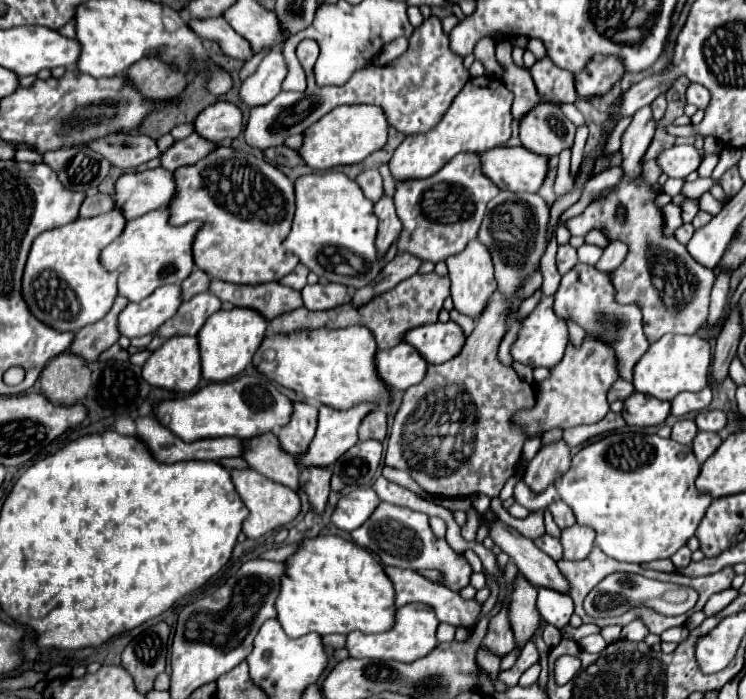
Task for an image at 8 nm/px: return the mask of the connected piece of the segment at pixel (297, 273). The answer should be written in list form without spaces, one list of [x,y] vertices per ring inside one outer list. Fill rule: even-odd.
[[[297,265],[295,267],[295,271],[291,273],[291,275],[287,275],[281,283],[283,285],[287,285],[287,287],[291,287],[291,289],[297,289],[297,291],[301,291],[305,285],[307,285],[307,273],[309,273],[309,269],[305,267],[305,265]]]

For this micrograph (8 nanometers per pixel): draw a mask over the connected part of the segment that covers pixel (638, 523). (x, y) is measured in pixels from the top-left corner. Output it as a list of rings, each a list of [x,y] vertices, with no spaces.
[[[621,431],[595,441],[595,447],[583,447],[555,487],[575,511],[577,523],[595,529],[595,545],[605,555],[641,565],[671,557],[695,535],[711,505],[711,495],[695,487],[699,471],[691,447],[659,435]]]

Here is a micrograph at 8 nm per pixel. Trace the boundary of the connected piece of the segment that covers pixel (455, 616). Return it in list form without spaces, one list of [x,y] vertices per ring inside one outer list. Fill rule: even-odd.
[[[385,567],[385,573],[389,575],[389,579],[393,581],[395,585],[395,593],[397,593],[397,599],[395,603],[399,607],[407,605],[407,603],[425,603],[429,607],[435,609],[437,613],[437,619],[443,621],[443,623],[449,623],[453,627],[465,627],[465,629],[475,629],[477,621],[479,621],[479,615],[481,615],[481,603],[471,599],[463,599],[457,591],[451,591],[449,587],[443,587],[441,583],[433,583],[425,577],[421,577],[419,573],[415,573],[413,569],[397,569],[397,567]]]

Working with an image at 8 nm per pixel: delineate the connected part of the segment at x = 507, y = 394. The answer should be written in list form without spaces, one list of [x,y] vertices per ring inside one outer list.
[[[495,291],[495,293],[489,297],[483,313],[479,315],[473,333],[465,339],[463,349],[461,349],[453,359],[449,359],[447,363],[429,365],[425,379],[423,379],[419,385],[413,385],[413,387],[409,387],[409,389],[405,391],[403,403],[401,403],[401,407],[399,407],[399,411],[397,411],[397,415],[395,415],[395,421],[393,421],[393,425],[391,425],[391,433],[389,433],[389,441],[387,441],[387,453],[385,453],[385,465],[407,471],[409,475],[413,475],[413,479],[417,479],[417,483],[419,483],[427,493],[431,493],[431,495],[435,495],[435,497],[471,497],[471,495],[475,495],[475,493],[485,493],[485,495],[493,497],[493,491],[499,491],[499,483],[505,483],[505,481],[515,473],[515,467],[517,467],[517,463],[519,463],[519,459],[521,459],[521,449],[523,449],[525,435],[523,435],[521,429],[517,429],[517,427],[511,425],[511,415],[519,409],[519,403],[531,403],[531,405],[533,405],[533,403],[535,403],[535,393],[533,393],[533,385],[531,385],[531,383],[523,381],[511,367],[507,367],[507,365],[503,365],[503,363],[497,361],[497,347],[499,347],[501,337],[503,337],[503,333],[505,333],[505,321],[507,321],[507,315],[509,315],[509,311],[511,311],[511,305],[513,305],[513,299],[511,299],[509,295],[503,295],[501,291]]]

